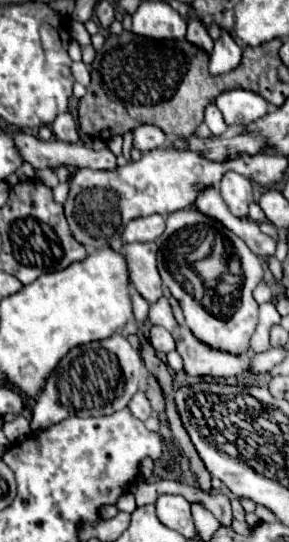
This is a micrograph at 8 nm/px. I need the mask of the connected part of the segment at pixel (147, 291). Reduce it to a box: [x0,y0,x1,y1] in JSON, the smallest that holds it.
[112,243,162,303]

